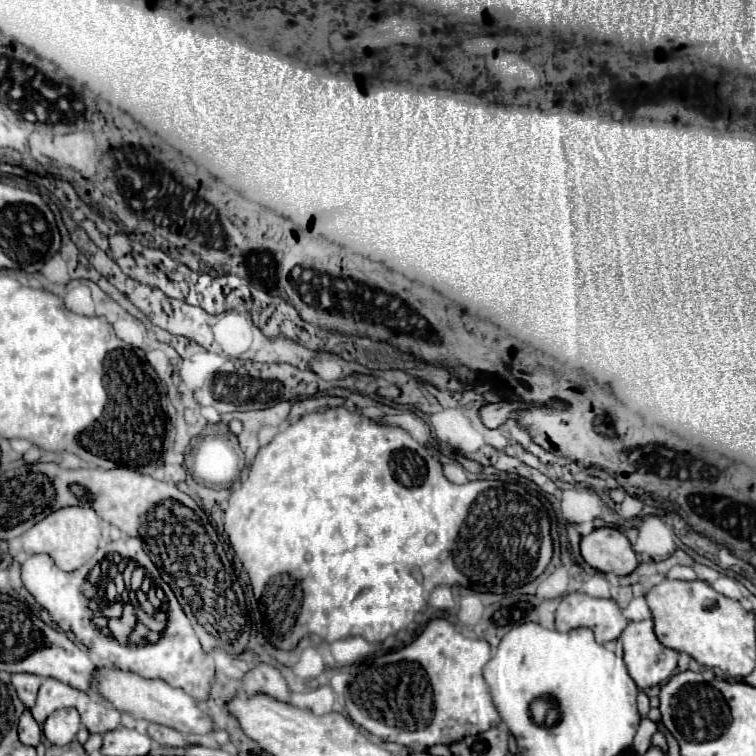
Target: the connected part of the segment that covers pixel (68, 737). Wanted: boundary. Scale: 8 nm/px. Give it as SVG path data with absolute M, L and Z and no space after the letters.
M64 708L56 710L48 716L44 722L44 736L56 744L56 746L66 746L74 740L78 728L80 728L80 716L74 708Z

